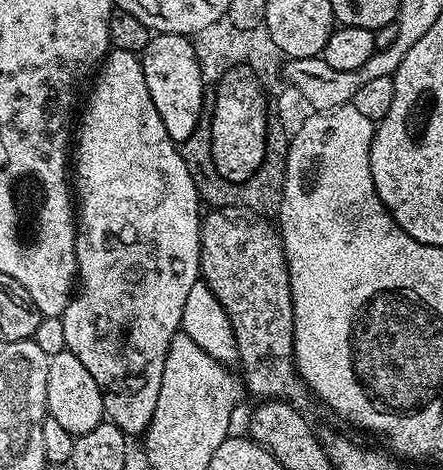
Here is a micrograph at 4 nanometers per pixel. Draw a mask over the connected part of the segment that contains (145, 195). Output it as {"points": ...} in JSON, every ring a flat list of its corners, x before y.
{"points":[[113,48,106,52,105,59,101,61,99,67,96,69,95,77,96,76,97,81,93,84,93,93,90,94,89,101,85,104,85,113,83,113,82,116,80,113,79,123,75,128,75,151,71,156,71,184,75,189,75,251,77,254,79,287,76,289,73,299,70,300,67,310,63,315,61,315,61,321,63,322,65,337,67,337,67,342,65,343,66,349,73,352,75,354,75,358,79,358,79,362,83,362,83,366,87,366,87,370,91,374,91,378,95,378,95,382,101,387,106,417,108,417,115,426,119,426,119,430,123,430,126,437,134,438,133,436,140,437,145,431,147,431,150,422,153,421,155,402,159,402,159,386,163,382,163,366,167,362,167,350,169,349,170,342,172,342,172,340,175,339,182,331,181,319,183,318,183,306,186,305,187,294,190,293,191,286,196,284,201,275,201,239,203,237,203,216,201,210,203,210,203,204,201,200,198,199,195,182,192,181,191,174,183,162,180,147,178,147,173,139,167,134,166,128,163,127,163,118,159,118,159,110,155,110,155,102,151,102,151,94,147,91,147,78,143,78,143,66,141,65,140,55,136,52,128,52,127,50]]}

